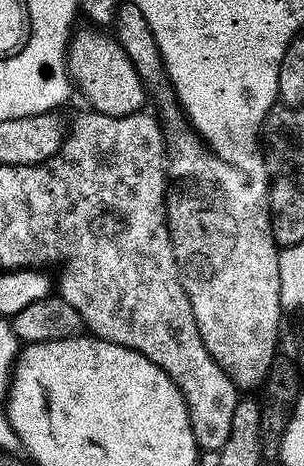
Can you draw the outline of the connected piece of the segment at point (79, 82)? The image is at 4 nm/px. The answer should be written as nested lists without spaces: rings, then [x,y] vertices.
[[[108,32],[81,33],[69,43],[69,76],[78,94],[89,100],[88,108],[95,113],[108,117],[133,117],[142,112],[145,105],[147,86],[135,71],[131,59],[123,51],[123,47]]]

